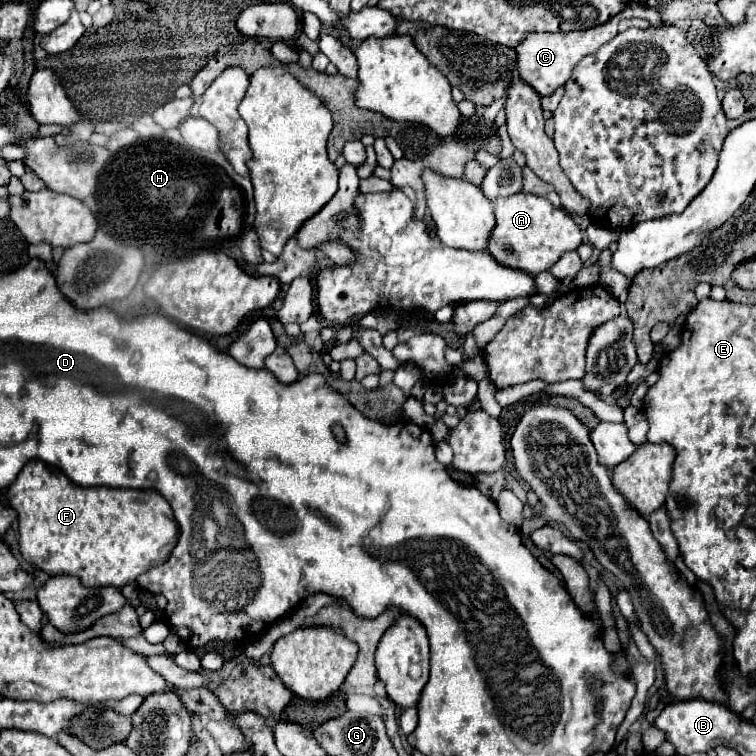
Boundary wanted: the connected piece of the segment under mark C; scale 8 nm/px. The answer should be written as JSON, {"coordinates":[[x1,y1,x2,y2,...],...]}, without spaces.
{"coordinates":[[630,5,624,11,620,11,618,15,614,15,606,25,596,25,596,27,586,29,586,31,572,31,572,33,532,33,532,35,528,35,526,41,522,41,522,45,516,47,520,77,538,95,550,95,554,89,558,89,560,85,564,85,570,79,574,67,586,55,596,53,600,49,600,45,604,45,606,41,610,41,612,37,618,35,618,23,620,23,620,19,629,18,646,19,653,27,660,27,662,25,656,10,647,5]]}

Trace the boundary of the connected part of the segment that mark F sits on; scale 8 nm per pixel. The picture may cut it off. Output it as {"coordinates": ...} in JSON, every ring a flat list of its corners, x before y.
{"coordinates":[[38,459,24,465,16,481,8,487,6,499,18,513,18,543,24,561,50,575,76,575,86,587,124,587,134,581,140,571,146,571,146,567,166,561,178,541,172,509,158,491,80,487,70,483,58,467,50,467]]}

